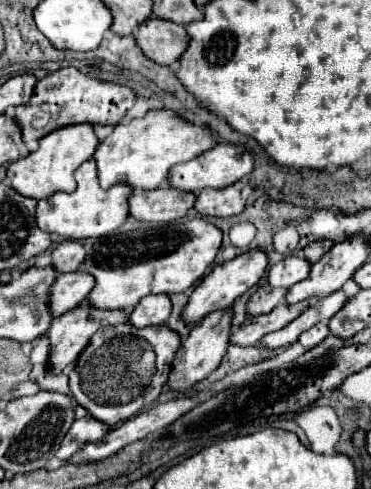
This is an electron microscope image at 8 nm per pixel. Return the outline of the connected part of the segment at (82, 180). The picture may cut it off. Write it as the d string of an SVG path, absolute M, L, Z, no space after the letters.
M85 161L77 171L75 171L75 181L77 187L73 193L57 191L47 199L41 199L37 203L37 225L41 231L47 233L57 233L65 239L87 239L87 237L105 237L119 229L125 219L127 219L127 197L131 195L129 185L113 185L109 189L103 189L97 179L97 169L95 161Z

